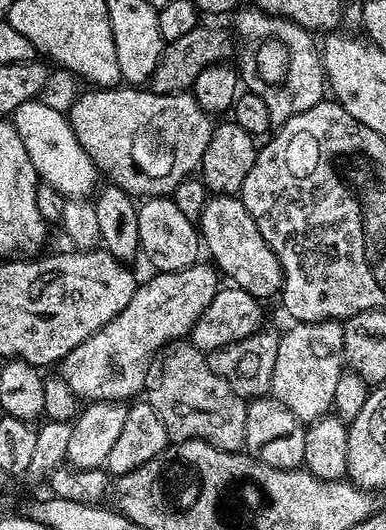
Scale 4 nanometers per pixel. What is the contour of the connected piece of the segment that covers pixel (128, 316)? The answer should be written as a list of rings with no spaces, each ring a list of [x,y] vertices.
[[[203,260],[183,270],[165,270],[152,275],[148,282],[140,281],[136,285],[133,300],[125,304],[125,312],[113,316],[105,328],[77,344],[77,348],[63,358],[61,376],[76,399],[85,398],[88,403],[126,403],[134,399],[134,394],[146,387],[147,371],[160,351],[190,335],[195,321],[213,304],[213,296],[217,296],[221,288],[218,269]]]

